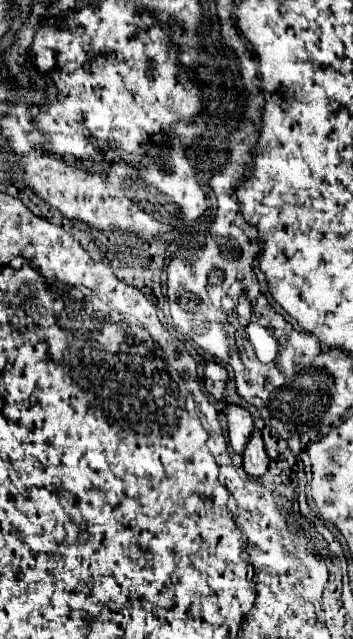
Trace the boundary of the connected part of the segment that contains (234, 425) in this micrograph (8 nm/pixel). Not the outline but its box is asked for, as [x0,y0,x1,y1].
[227,404,255,454]

